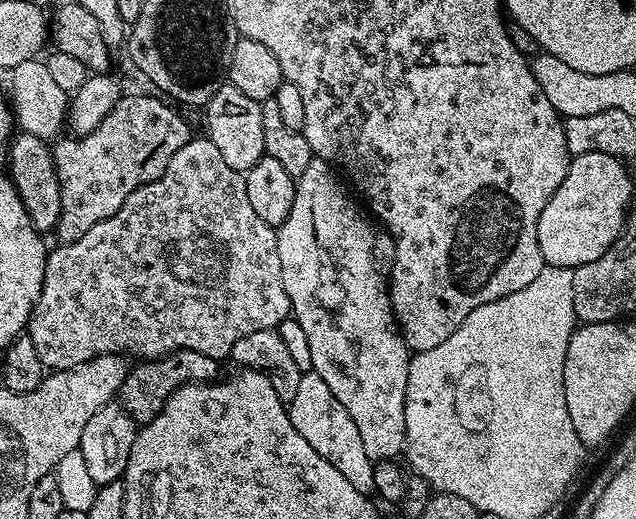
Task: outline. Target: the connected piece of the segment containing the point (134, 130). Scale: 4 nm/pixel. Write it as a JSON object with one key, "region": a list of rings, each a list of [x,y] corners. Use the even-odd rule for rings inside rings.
{"region":[[[123,94],[111,112],[92,132],[69,137],[70,139],[59,138],[53,144],[54,168],[60,185],[60,217],[56,228],[59,244],[75,243],[80,237],[84,237],[84,233],[88,233],[88,229],[92,229],[92,225],[100,225],[100,221],[115,215],[120,205],[124,205],[126,198],[137,187],[159,179],[164,169],[168,169],[168,161],[172,161],[172,157],[176,157],[176,153],[184,149],[186,142],[192,138],[192,131],[186,124],[185,117],[181,115],[183,112],[171,106],[165,98],[150,95]]]}

